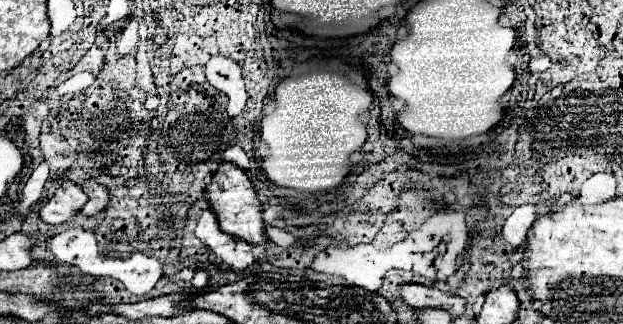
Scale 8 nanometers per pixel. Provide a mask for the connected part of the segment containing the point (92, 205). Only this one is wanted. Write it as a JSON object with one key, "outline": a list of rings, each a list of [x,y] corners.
{"outline":[[[88,180],[88,182],[82,184],[82,188],[88,194],[88,202],[82,208],[82,214],[86,214],[86,216],[98,216],[100,212],[104,212],[108,208],[110,190],[106,186],[98,184],[96,180]]]}

